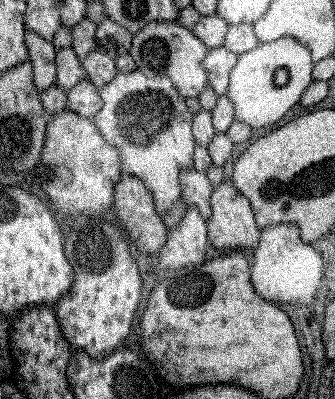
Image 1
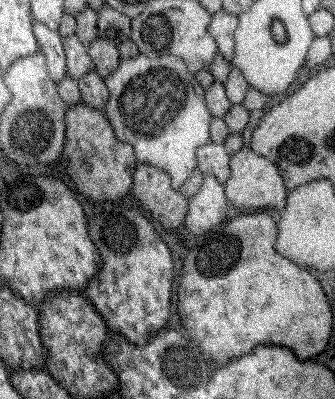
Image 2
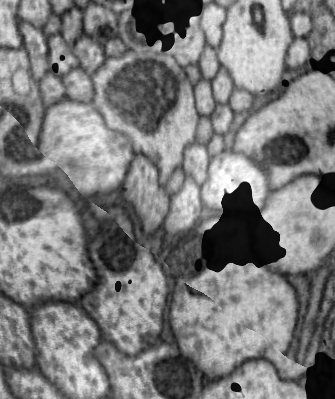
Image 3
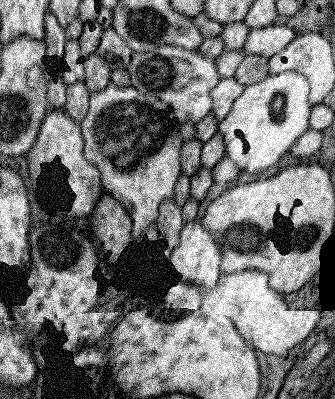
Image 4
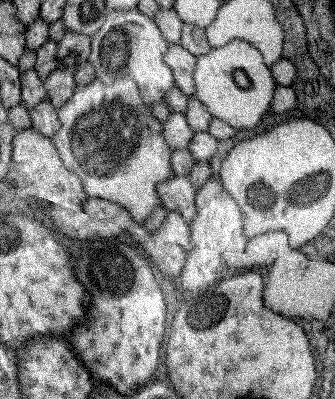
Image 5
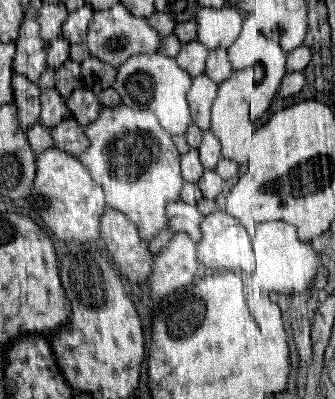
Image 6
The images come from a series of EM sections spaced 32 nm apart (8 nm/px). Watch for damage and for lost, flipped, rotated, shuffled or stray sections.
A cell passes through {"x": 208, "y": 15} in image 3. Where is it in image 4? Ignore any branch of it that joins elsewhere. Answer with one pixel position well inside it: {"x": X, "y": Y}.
{"x": 228, "y": 91}

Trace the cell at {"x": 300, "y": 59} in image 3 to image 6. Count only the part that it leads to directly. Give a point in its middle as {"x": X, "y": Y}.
{"x": 293, "y": 83}

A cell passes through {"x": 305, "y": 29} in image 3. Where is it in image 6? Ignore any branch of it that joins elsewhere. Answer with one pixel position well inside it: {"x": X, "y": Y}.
{"x": 297, "y": 61}

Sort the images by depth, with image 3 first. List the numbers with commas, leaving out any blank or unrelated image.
3, 4, 2, 5, 1, 6

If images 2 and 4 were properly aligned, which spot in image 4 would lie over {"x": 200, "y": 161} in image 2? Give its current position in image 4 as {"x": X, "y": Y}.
{"x": 159, "y": 217}

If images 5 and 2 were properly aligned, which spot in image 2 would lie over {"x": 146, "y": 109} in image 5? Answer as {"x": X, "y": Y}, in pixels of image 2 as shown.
{"x": 189, "y": 76}

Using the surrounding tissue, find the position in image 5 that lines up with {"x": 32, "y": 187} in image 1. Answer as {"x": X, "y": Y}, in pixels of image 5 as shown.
{"x": 33, "y": 213}

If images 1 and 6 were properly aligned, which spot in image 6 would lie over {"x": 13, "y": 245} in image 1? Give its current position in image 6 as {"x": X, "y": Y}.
{"x": 14, "y": 268}

